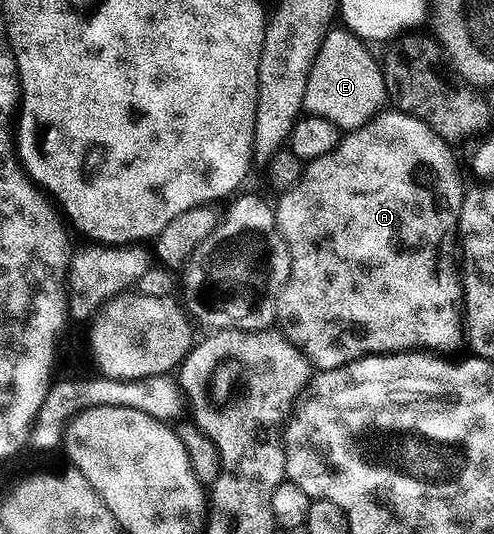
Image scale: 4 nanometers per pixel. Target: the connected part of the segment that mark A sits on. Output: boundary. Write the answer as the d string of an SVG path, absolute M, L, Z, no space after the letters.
M382 110L372 120L366 121L361 128L355 128L353 132L341 135L339 144L330 154L322 154L322 158L317 160L309 160L304 165L304 173L300 181L293 188L285 188L279 193L280 201L275 201L274 211L276 214L276 225L282 234L282 238L286 242L286 246L290 250L290 278L279 289L278 296L280 301L276 304L276 316L280 319L278 324L279 331L284 333L285 338L295 346L304 357L308 359L308 363L317 369L337 368L343 364L349 364L351 360L360 360L363 356L374 356L385 352L407 352L409 350L427 350L437 354L452 354L459 344L462 344L462 276L458 271L458 264L452 261L452 255L458 252L458 229L460 227L460 211L464 205L464 197L466 195L466 187L460 182L460 168L456 165L456 156L452 153L453 145L449 141L442 139L438 134L434 134L434 130L430 130L430 126L426 126L426 122L422 122L418 118L414 118L409 112L399 110Z

